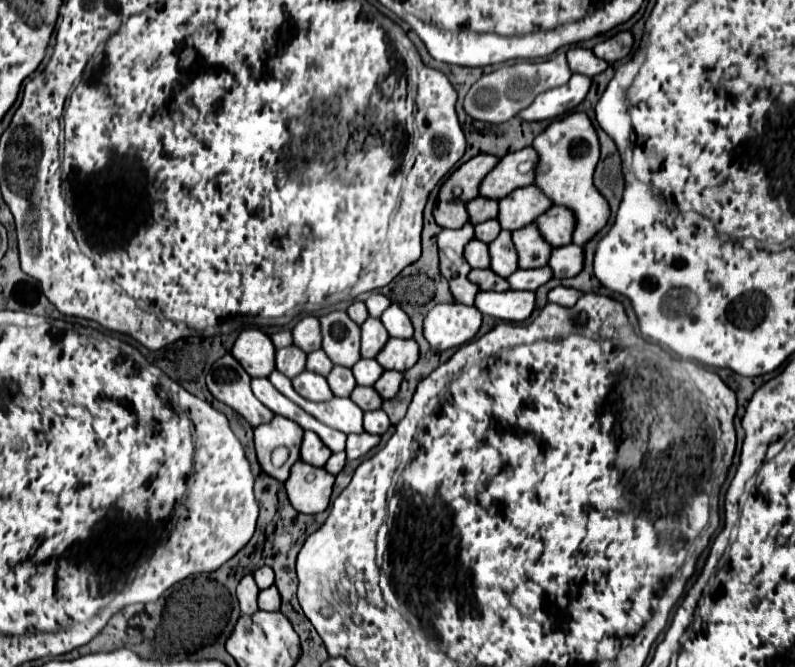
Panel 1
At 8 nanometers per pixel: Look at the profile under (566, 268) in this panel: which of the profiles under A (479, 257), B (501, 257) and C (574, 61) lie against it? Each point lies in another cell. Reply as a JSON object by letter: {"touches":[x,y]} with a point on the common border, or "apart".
{"A":"apart","B":"apart","C":"apart"}

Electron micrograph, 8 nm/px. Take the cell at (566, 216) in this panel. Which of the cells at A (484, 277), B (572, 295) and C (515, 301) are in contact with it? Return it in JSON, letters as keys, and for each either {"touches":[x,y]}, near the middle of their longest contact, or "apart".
{"A":"apart","B":"apart","C":"apart"}

